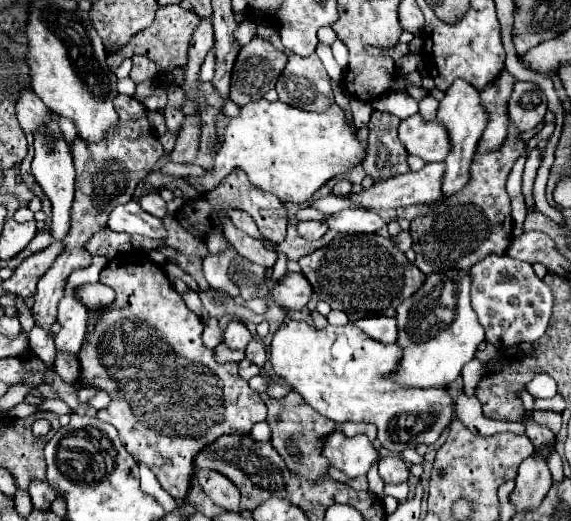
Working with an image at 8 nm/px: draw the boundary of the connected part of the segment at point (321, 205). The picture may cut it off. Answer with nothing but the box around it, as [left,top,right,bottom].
[309,196,355,214]

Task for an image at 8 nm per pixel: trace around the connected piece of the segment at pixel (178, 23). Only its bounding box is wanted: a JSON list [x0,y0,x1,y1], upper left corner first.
[107,6,199,74]

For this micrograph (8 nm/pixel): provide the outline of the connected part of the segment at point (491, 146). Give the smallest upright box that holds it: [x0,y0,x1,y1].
[477,70,515,154]

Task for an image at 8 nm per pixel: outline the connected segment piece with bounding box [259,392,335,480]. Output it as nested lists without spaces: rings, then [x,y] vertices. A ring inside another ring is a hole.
[[[261,392],[259,398],[265,402],[265,406],[269,410],[267,424],[271,426],[271,444],[281,454],[285,464],[307,480],[321,478],[325,474],[325,468],[329,466],[329,462],[319,452],[319,440],[335,430],[335,422],[331,422],[325,416],[321,416],[319,412],[315,412],[297,392],[289,392],[285,398],[279,398],[279,400]],[[287,444],[295,444],[295,448],[299,452],[299,460],[295,460],[295,456],[291,456],[291,452],[287,452]]]

